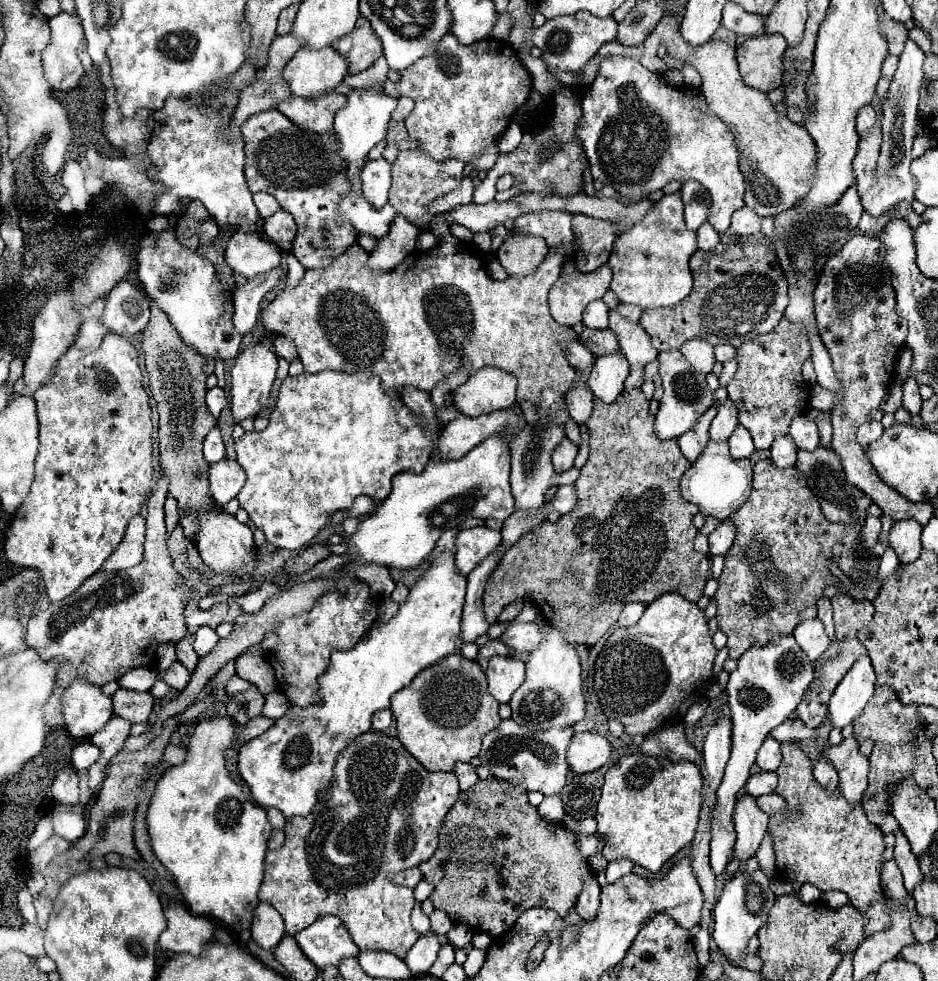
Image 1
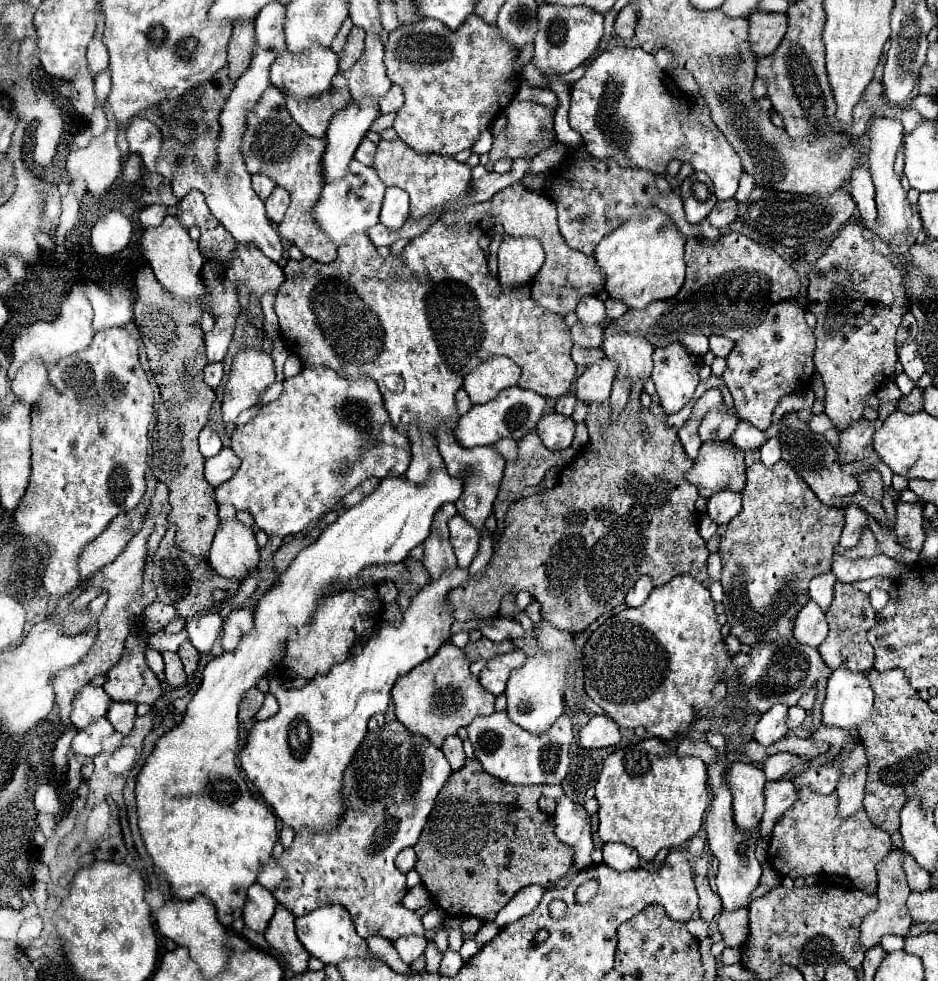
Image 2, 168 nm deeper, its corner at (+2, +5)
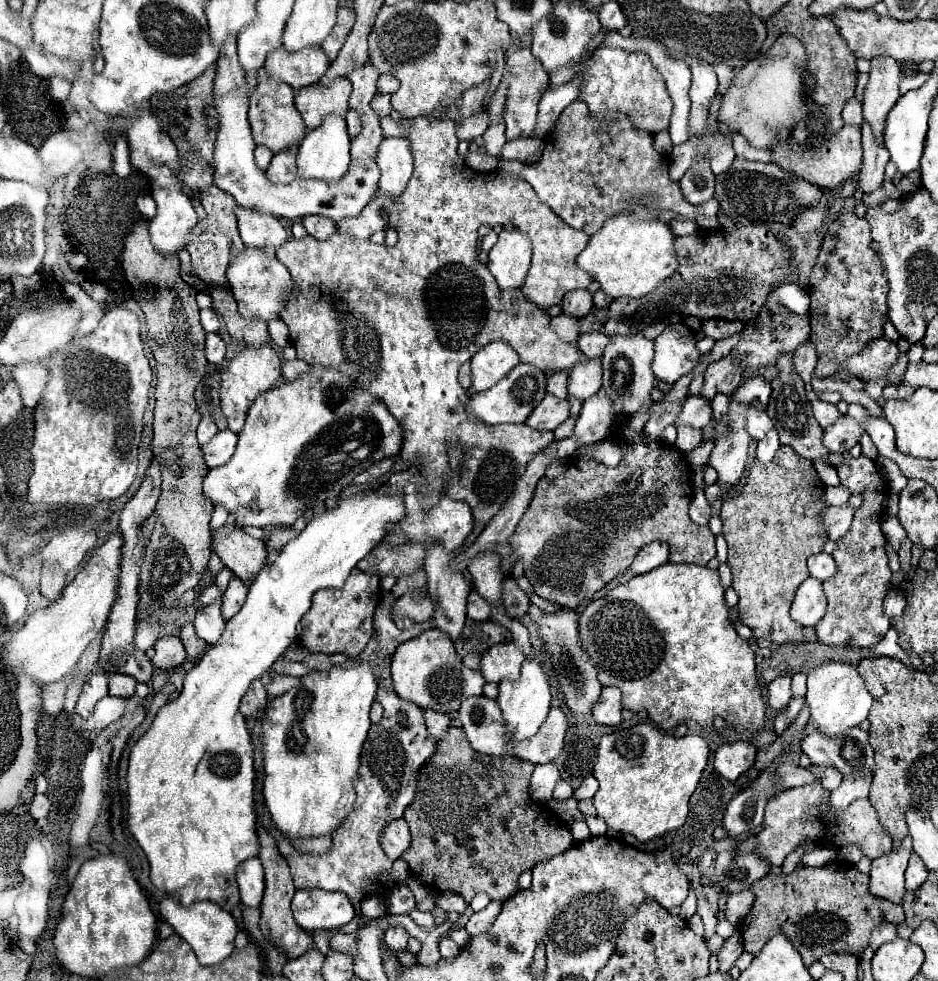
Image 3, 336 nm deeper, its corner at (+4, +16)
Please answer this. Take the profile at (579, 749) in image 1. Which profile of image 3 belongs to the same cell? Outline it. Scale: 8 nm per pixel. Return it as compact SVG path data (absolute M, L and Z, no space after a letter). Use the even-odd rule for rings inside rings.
M615 686L603 688L603 696L599 698L599 704L593 708L593 720L597 724L615 726L621 722L621 690Z

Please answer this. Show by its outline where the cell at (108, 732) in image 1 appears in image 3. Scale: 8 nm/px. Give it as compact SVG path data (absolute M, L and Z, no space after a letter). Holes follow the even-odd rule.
M109 674L109 694L113 696L123 696L123 698L129 698L135 694L135 684L137 680L133 676L127 676L127 674Z

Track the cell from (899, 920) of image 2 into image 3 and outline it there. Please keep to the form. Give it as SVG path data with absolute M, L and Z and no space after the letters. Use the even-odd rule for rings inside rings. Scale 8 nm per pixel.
M905 836L901 846L891 850L889 854L883 854L871 862L871 884L869 890L871 894L891 900L891 902L901 902L905 894L905 880L903 872L907 868L907 860L911 856L911 836Z

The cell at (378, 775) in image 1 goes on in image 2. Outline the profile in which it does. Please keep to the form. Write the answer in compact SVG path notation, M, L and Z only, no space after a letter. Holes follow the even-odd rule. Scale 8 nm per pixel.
M397 721L383 725L379 731L369 731L343 775L341 795L345 809L341 813L339 823L329 831L297 831L293 845L285 849L279 859L271 857L261 865L257 883L271 891L277 903L289 909L295 917L307 915L323 905L337 903L345 907L351 913L355 931L361 939L379 935L389 941L397 941L403 935L423 935L425 929L421 925L419 915L415 911L405 909L401 903L407 893L407 883L405 875L395 867L395 857L403 849L415 847L427 825L437 793L443 789L451 773L453 771L441 749L433 747L425 737L409 735L409 731Z

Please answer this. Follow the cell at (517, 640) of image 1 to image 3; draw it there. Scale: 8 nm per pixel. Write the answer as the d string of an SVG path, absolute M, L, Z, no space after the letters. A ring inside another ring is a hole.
M471 590L467 596L467 616L473 620L489 620L489 614L491 604L485 598L481 598L475 590Z

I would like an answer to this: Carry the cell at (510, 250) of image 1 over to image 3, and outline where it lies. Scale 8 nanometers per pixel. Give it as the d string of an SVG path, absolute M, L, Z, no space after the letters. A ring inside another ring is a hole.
M503 230L497 244L489 252L487 268L495 276L499 288L521 288L531 264L531 240L519 230Z

